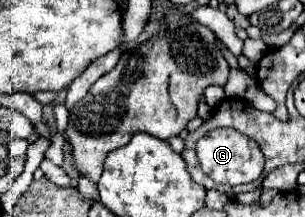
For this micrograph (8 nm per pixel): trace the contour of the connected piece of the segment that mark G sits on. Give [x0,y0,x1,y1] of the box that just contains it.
[196,129,264,185]

